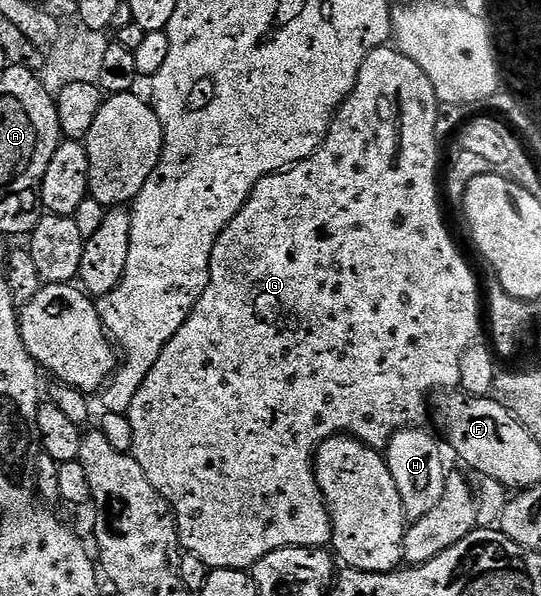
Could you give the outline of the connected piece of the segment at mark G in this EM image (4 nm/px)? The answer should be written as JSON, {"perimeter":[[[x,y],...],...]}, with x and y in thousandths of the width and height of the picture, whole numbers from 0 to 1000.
{"perimeter":[[[728,79],[691,82],[667,112],[664,131],[652,146],[649,161],[640,163],[632,176],[627,178],[625,186],[621,186],[619,201],[612,206],[612,221],[606,223],[604,232],[597,235],[595,243],[591,243],[580,260],[564,270],[551,270],[547,277],[523,285],[519,290],[506,290],[490,300],[482,300],[482,307],[475,307],[475,314],[460,327],[455,341],[449,342],[449,351],[444,357],[420,376],[416,388],[405,396],[401,408],[394,414],[390,473],[379,482],[372,502],[360,510],[360,517],[353,520],[349,535],[335,549],[335,555],[327,555],[327,562],[320,562],[320,569],[312,569],[312,576],[305,582],[305,589],[298,589],[298,597],[290,602],[290,609],[283,609],[283,622],[275,622],[275,629],[268,629],[268,643],[261,643],[261,656],[253,656],[253,663],[246,663],[246,676],[235,685],[233,691],[235,703],[244,711],[246,720],[246,750],[240,762],[253,770],[253,777],[261,777],[261,790],[268,790],[275,810],[283,810],[283,817],[290,817],[294,829],[314,844],[316,856],[323,861],[323,878],[331,884],[333,916],[351,933],[372,938],[372,945],[379,945],[384,956],[447,955],[460,958],[482,938],[490,938],[490,931],[497,931],[514,921],[532,921],[543,914],[564,918],[566,921],[610,916],[612,861],[604,854],[604,839],[597,834],[582,802],[582,760],[590,753],[590,747],[621,730],[647,730],[662,737],[662,740],[675,742],[689,753],[713,755],[715,747],[723,742],[723,732],[734,721],[774,716],[784,711],[782,705],[787,700],[791,705],[793,674],[799,671],[800,663],[810,661],[813,656],[841,656],[850,651],[852,602],[860,596],[863,584],[887,570],[889,478],[887,473],[885,478],[878,473],[878,458],[871,453],[869,441],[856,433],[854,421],[841,413],[841,404],[834,399],[832,388],[826,386],[826,371],[819,366],[819,351],[811,346],[811,317],[815,324],[811,183],[815,185],[815,173],[800,153],[800,139],[793,139],[793,126],[786,126],[786,119],[778,119],[778,112],[771,112],[771,106],[763,106],[763,99],[756,99]]]}

